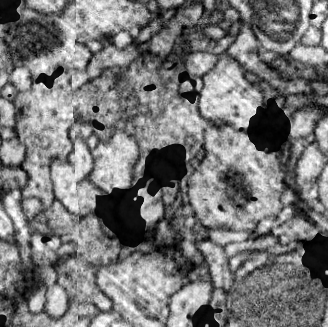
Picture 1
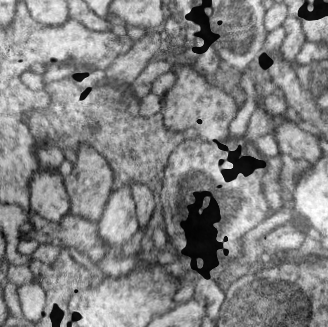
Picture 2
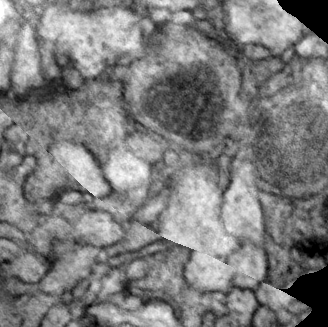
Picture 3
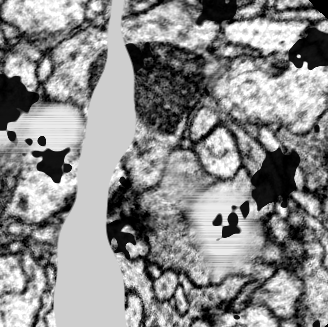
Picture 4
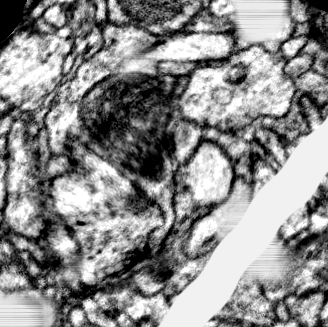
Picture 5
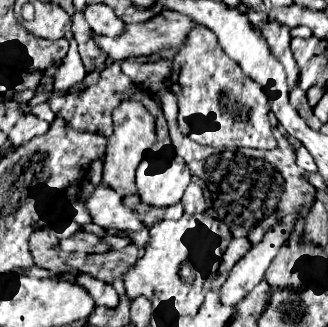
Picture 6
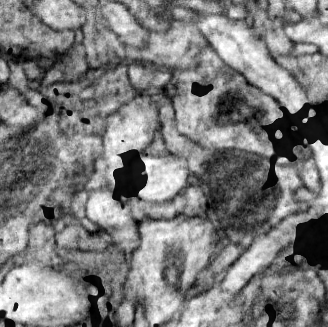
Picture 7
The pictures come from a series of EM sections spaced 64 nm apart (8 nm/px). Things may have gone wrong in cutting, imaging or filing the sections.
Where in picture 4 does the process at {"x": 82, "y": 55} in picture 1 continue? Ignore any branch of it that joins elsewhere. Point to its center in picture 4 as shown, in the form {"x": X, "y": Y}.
{"x": 181, "y": 303}

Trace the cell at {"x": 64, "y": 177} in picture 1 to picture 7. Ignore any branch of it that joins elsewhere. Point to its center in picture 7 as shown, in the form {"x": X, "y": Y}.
{"x": 103, "y": 208}

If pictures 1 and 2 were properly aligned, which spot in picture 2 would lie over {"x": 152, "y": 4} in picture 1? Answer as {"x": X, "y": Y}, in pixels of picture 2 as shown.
{"x": 114, "y": 27}

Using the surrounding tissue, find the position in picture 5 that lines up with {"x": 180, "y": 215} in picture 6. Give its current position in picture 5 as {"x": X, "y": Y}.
{"x": 204, "y": 127}

